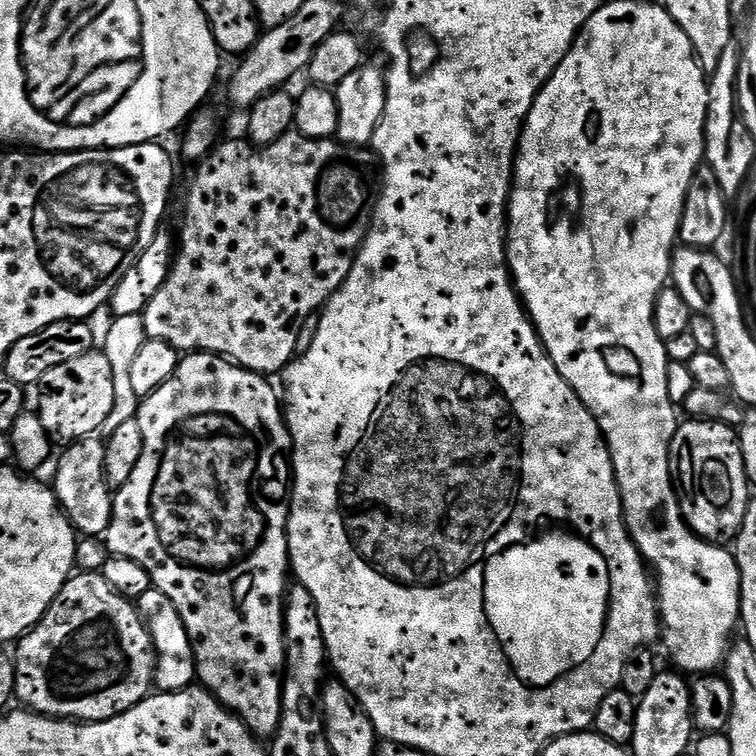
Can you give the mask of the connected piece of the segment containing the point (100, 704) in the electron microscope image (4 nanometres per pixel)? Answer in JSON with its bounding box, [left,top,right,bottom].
[14,571,156,724]

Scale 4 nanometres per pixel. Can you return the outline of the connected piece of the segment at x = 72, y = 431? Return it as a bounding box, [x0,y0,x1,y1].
[38,350,114,442]

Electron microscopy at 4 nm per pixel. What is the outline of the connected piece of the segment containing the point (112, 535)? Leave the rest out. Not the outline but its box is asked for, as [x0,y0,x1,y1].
[102,352,292,738]

